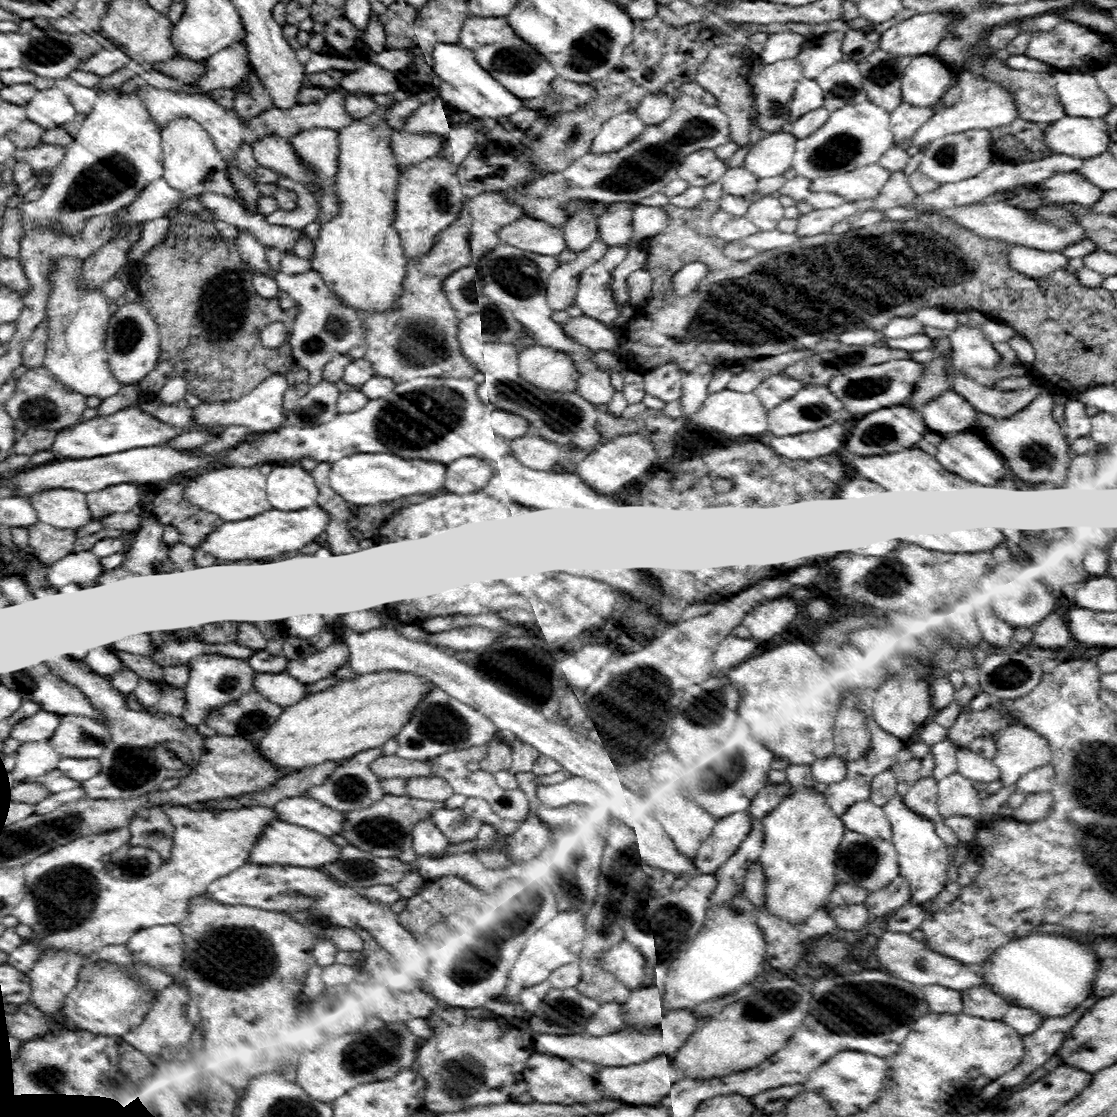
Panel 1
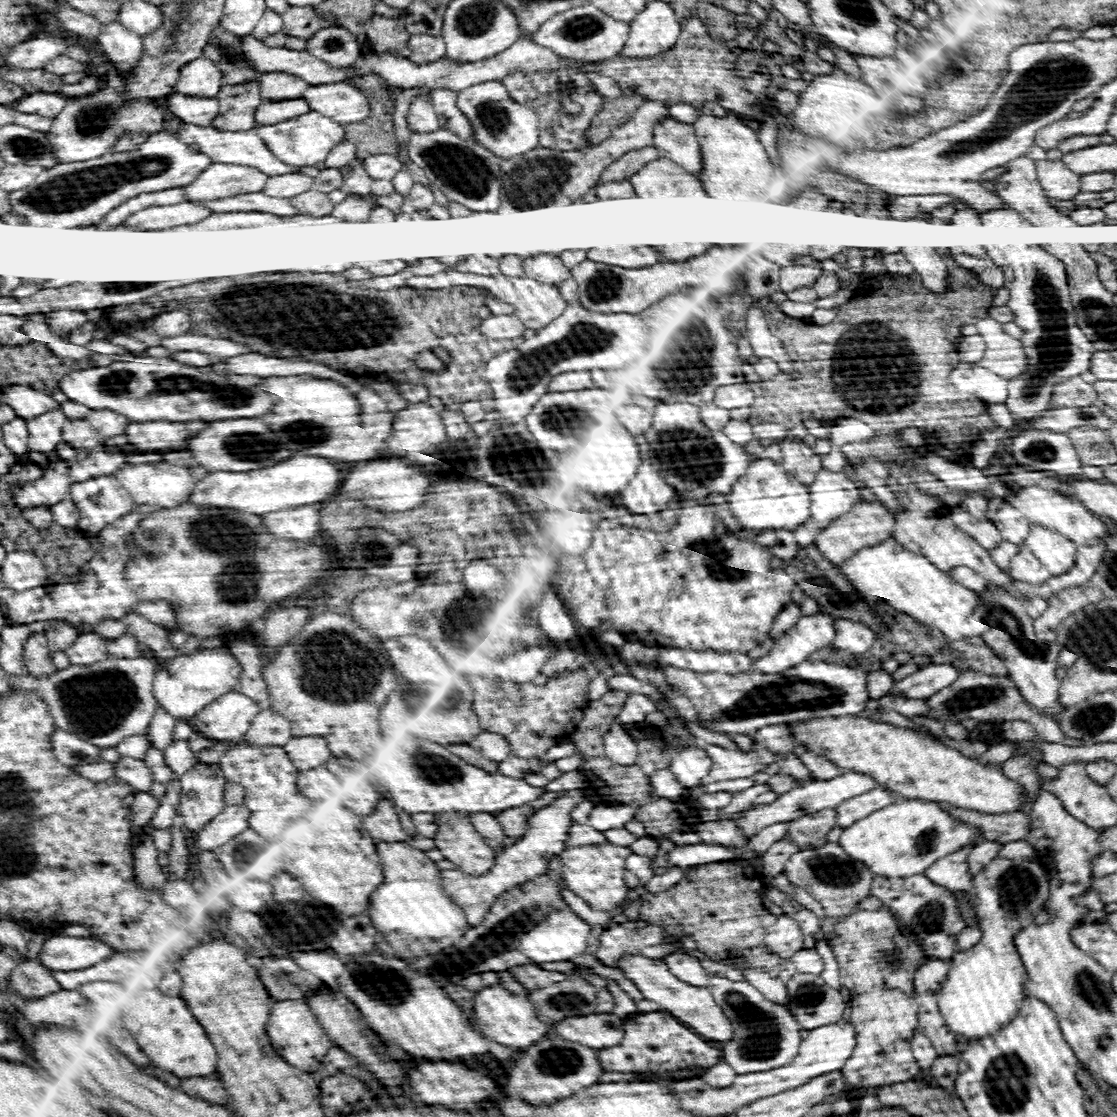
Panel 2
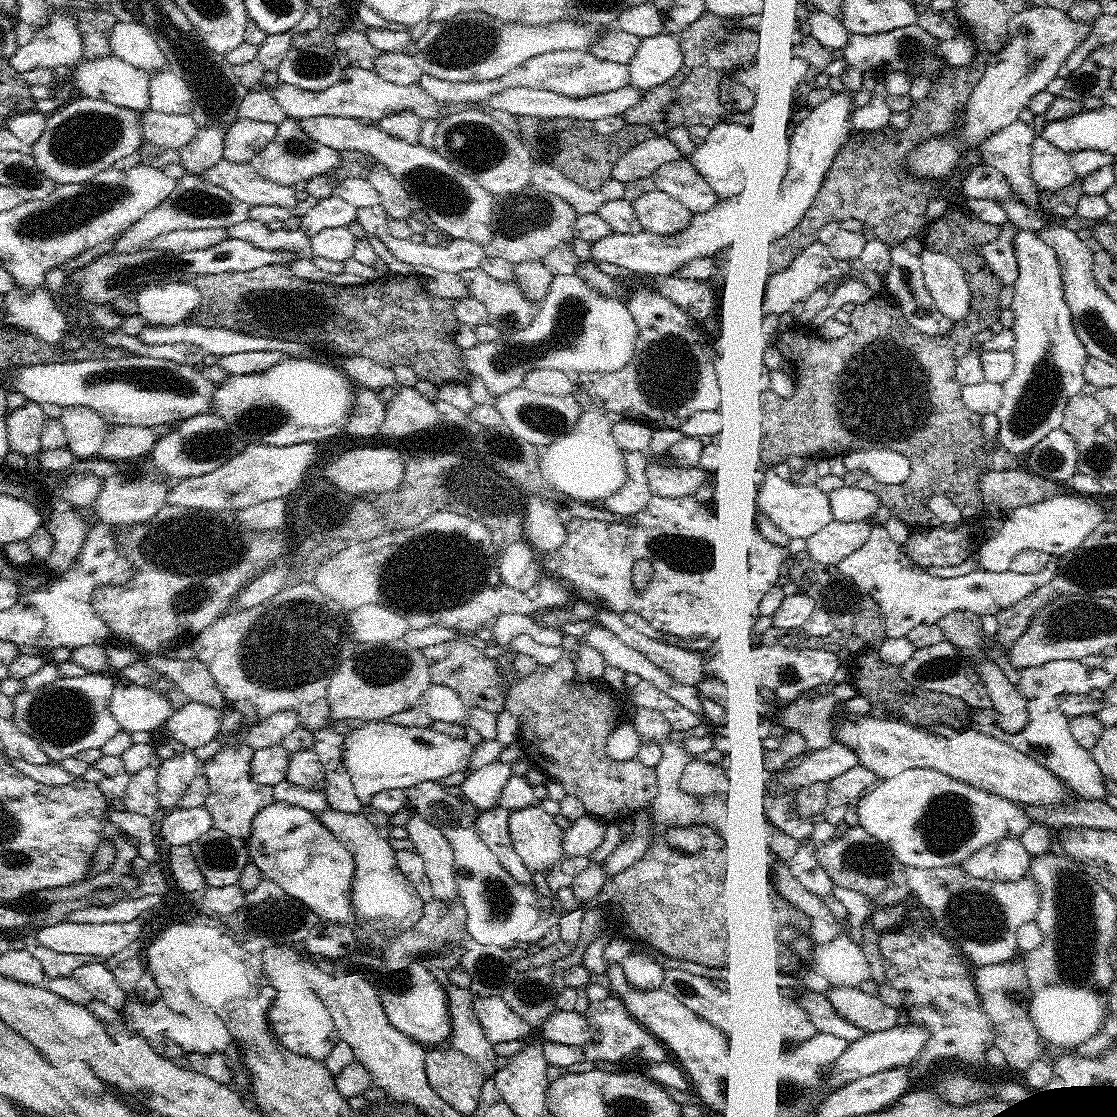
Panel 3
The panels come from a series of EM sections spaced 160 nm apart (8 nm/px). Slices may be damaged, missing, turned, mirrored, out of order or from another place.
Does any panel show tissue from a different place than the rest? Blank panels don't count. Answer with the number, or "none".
none

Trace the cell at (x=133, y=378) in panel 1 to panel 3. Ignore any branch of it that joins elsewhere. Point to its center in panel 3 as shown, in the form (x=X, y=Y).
(x=986, y=399)

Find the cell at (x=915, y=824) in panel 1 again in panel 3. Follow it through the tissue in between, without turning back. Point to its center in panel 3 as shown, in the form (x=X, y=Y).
(x=176, y=774)

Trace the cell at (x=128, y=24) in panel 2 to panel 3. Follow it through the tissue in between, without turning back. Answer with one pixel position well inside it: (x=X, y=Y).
(x=133, y=43)

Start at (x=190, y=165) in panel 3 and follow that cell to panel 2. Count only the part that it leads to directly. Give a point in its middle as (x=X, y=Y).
(x=237, y=104)

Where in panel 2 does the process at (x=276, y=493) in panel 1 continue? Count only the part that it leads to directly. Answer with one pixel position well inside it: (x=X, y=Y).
(x=832, y=494)

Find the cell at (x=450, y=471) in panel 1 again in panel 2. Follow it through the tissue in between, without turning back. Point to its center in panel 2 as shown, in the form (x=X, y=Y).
(x=648, y=492)

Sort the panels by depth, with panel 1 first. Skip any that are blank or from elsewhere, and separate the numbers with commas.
1, 2, 3

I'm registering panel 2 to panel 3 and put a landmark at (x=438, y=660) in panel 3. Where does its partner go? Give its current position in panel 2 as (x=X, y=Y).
(x=490, y=701)

